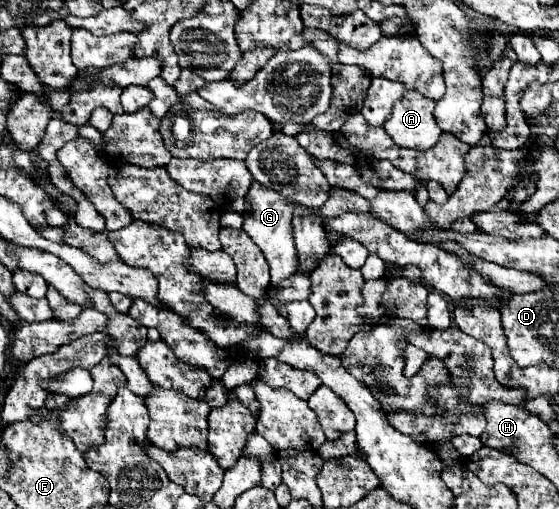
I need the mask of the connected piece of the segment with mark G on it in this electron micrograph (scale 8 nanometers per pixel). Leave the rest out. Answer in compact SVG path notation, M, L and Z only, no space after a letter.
M253 182L247 196L245 196L245 226L243 230L253 238L253 242L261 248L265 254L269 268L271 268L271 284L275 286L281 282L281 278L289 278L289 274L295 274L297 270L297 250L293 246L293 226L291 226L291 216L293 216L293 202L279 192L261 186L259 182Z

